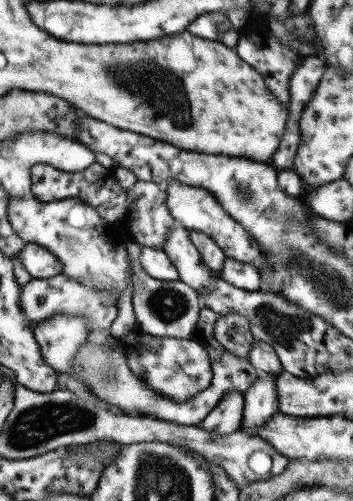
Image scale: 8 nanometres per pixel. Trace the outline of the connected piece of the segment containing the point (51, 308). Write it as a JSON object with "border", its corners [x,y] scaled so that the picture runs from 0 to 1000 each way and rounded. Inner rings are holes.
{"border":[[[164,547],[130,557],[91,555],[59,573],[57,611],[91,647],[122,643],[164,625],[238,631],[255,639],[255,661],[306,659],[334,629],[334,587],[317,579],[283,579],[255,567],[232,567],[181,547]]]}

